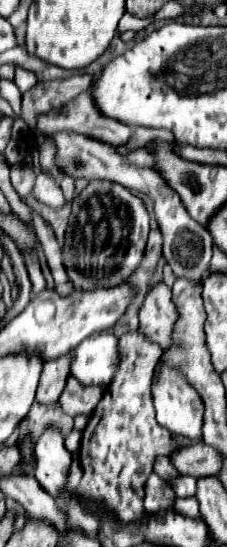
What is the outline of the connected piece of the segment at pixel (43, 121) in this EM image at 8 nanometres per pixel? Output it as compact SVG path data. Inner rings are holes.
M89 93L77 95L61 109L43 113L37 121L37 129L49 135L57 131L71 131L109 145L127 143L131 137L129 129L123 123L117 123L115 119L105 119L97 111L97 107L93 107L93 99L89 99Z

